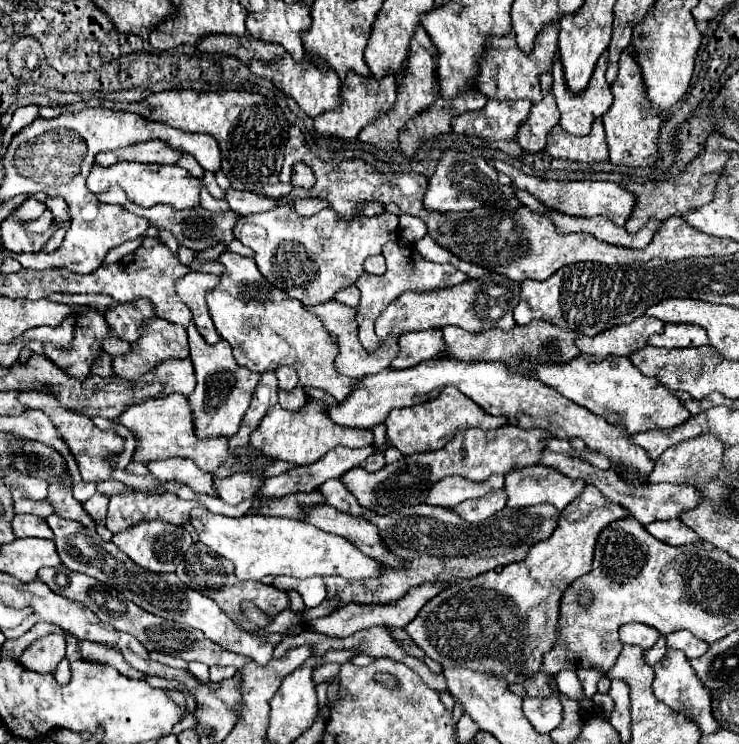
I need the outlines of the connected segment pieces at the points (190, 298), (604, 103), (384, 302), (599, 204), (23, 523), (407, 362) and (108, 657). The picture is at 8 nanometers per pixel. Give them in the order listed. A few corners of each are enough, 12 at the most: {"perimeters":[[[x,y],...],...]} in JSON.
{"perimeters":[[[189,273],[175,291],[191,309],[199,333],[211,345],[221,337],[205,297],[219,277]],[[607,51],[599,57],[583,95],[563,87],[555,55],[551,69],[559,125],[573,135],[589,135],[595,117],[613,103],[605,81]],[[399,241],[383,247],[385,275],[357,279],[359,339],[379,347],[375,319],[405,291],[467,281],[449,263],[431,263]],[[493,161],[513,185],[575,217],[629,219],[635,195],[611,181],[553,181]],[[15,515],[17,537],[53,539],[45,519],[35,515]],[[409,331],[393,369],[415,367],[445,351],[443,331]],[[79,641],[83,659],[107,663],[129,679],[145,679],[125,663],[121,651],[103,643]]]}

